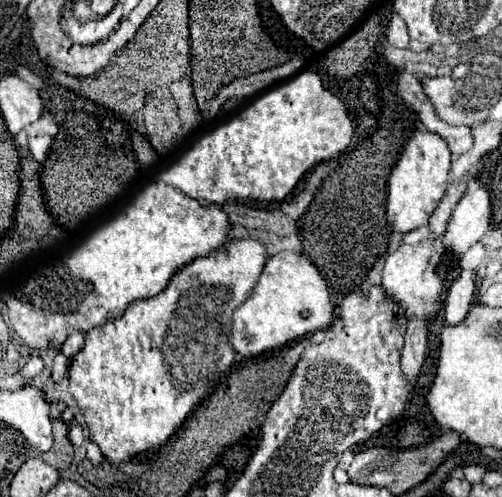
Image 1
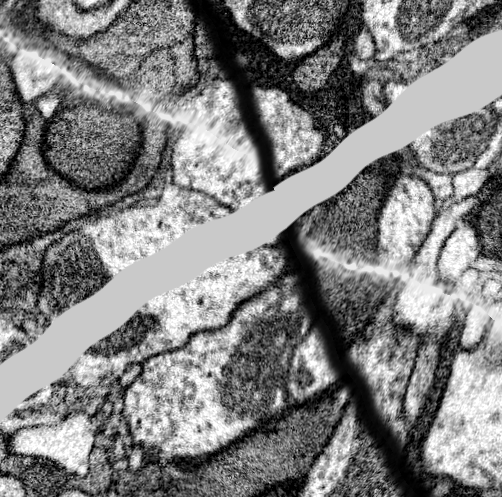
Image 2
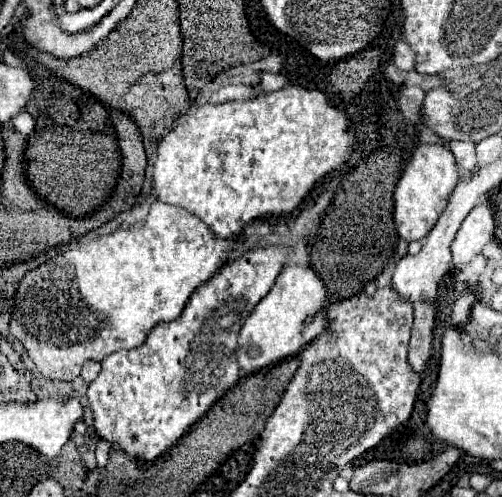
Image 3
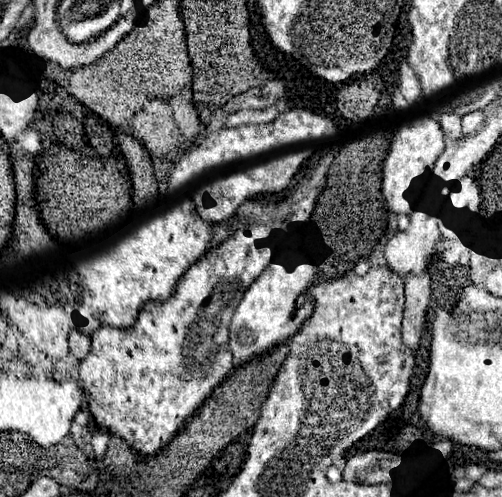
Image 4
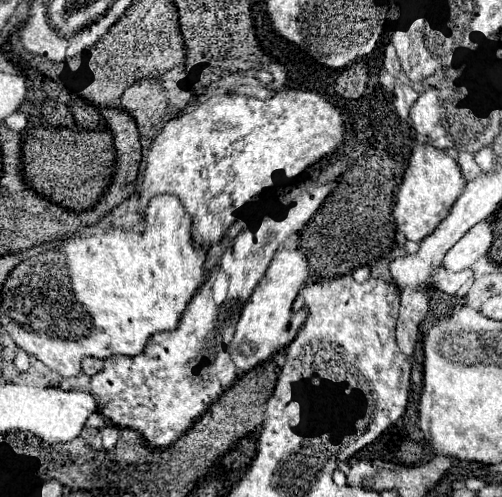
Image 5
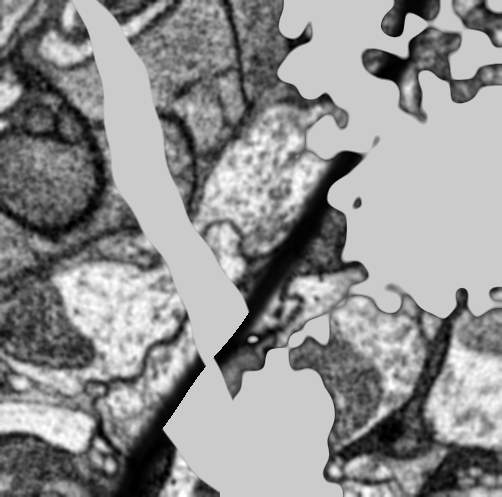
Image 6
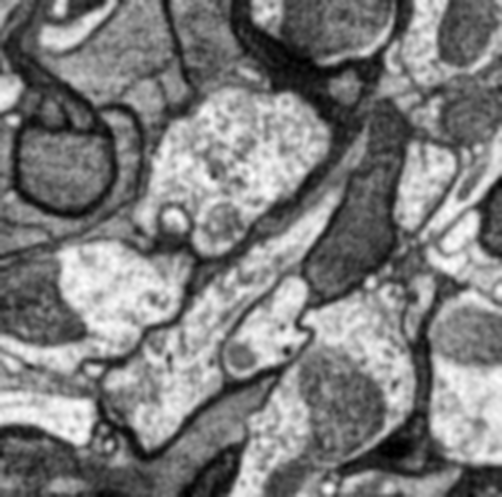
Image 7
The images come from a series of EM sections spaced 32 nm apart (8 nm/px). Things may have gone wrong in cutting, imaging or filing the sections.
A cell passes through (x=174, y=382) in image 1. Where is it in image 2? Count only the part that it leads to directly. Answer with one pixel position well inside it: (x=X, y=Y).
(x=187, y=399)

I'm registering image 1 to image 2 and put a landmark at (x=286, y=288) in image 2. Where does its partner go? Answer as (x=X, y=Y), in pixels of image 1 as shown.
(x=220, y=255)

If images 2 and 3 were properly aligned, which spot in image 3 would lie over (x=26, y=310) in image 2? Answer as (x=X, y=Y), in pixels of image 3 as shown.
(x=4, y=332)

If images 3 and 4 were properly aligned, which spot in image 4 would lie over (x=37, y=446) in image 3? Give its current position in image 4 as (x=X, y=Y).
(x=34, y=439)

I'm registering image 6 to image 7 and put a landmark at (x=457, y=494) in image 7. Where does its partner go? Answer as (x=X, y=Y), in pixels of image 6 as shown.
(x=442, y=478)

